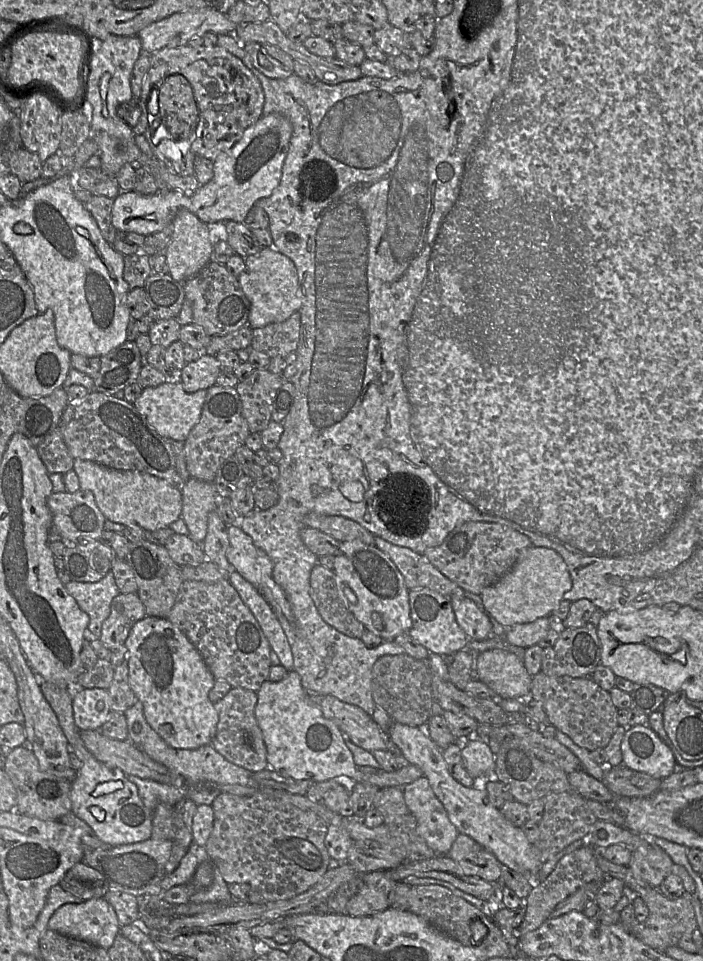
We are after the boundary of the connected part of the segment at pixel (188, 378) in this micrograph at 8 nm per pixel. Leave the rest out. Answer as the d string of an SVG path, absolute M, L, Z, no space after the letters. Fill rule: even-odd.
M204 354L194 362L187 363L181 371L182 385L186 393L207 390L217 385L216 379L222 371L215 356Z

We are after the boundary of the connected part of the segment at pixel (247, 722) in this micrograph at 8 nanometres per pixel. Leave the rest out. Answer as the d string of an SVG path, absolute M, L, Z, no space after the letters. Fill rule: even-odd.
M232 687L214 707L218 714L218 723L211 741L226 760L251 772L260 772L268 768L267 750L262 731L255 717L257 692Z

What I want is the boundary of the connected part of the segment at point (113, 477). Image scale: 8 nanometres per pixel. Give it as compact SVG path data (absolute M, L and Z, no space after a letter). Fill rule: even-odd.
M75 459L73 464L80 490L91 491L96 504L107 520L155 531L169 527L181 517L181 489L168 484L164 479L138 471L116 470L89 460Z

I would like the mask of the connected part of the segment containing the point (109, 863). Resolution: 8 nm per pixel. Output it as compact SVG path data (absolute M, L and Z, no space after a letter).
M149 839L128 845L108 846L106 849L85 848L82 862L101 873L107 884L108 891L103 898L113 907L118 922L121 926L133 924L139 917L138 898L142 895L163 895L164 892L178 885L191 885L197 867L204 861L209 860L204 846L194 842L188 848L187 853L181 859L177 868L170 874L165 872L165 865L170 857L172 841Z

